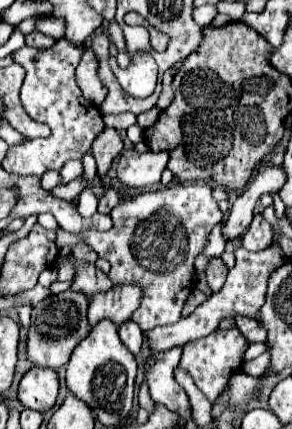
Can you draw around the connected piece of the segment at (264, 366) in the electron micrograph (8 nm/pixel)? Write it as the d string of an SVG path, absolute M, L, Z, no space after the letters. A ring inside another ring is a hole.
M267 353L259 355L259 357L253 359L253 361L243 363L243 371L245 371L247 375L253 375L253 377L261 377L267 369L269 369L269 355L267 355Z

